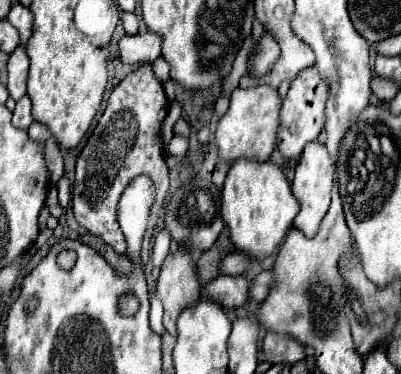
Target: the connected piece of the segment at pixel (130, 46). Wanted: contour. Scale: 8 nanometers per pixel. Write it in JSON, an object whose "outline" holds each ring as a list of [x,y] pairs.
{"outline":[[[146,31],[136,35],[124,35],[118,41],[118,55],[122,63],[154,63],[162,51],[162,37]]]}

